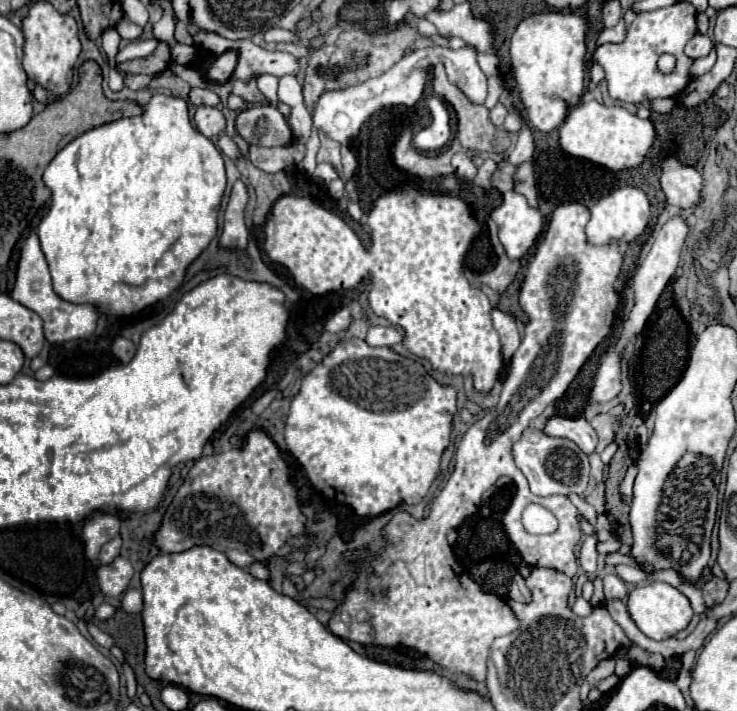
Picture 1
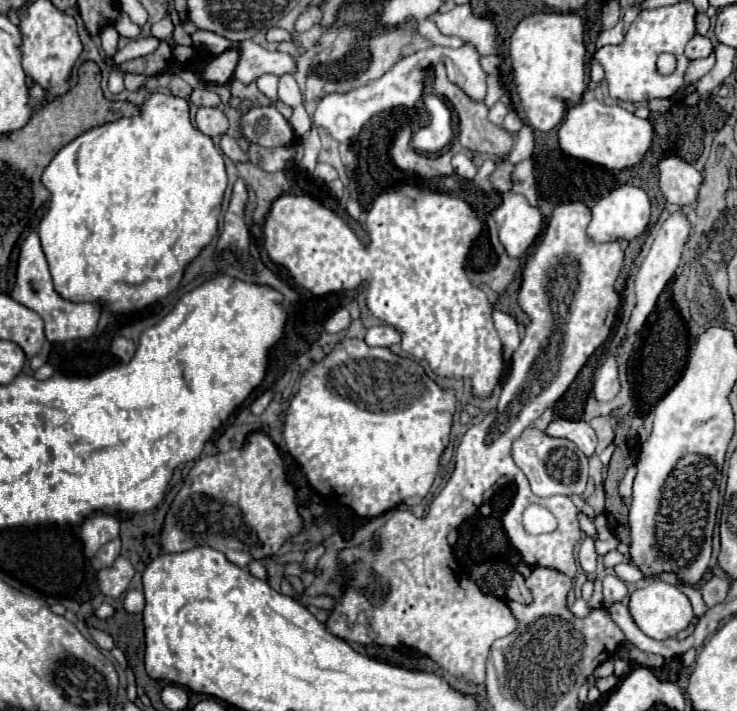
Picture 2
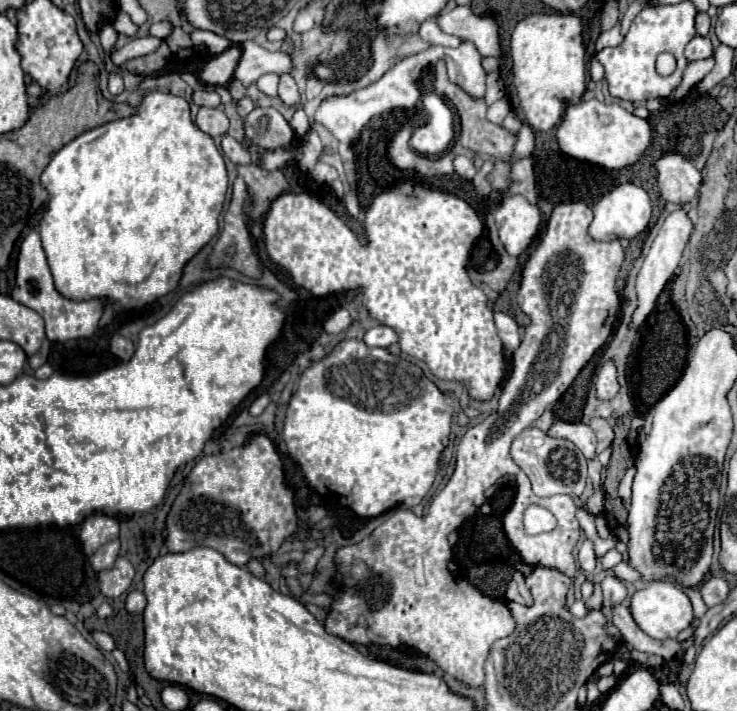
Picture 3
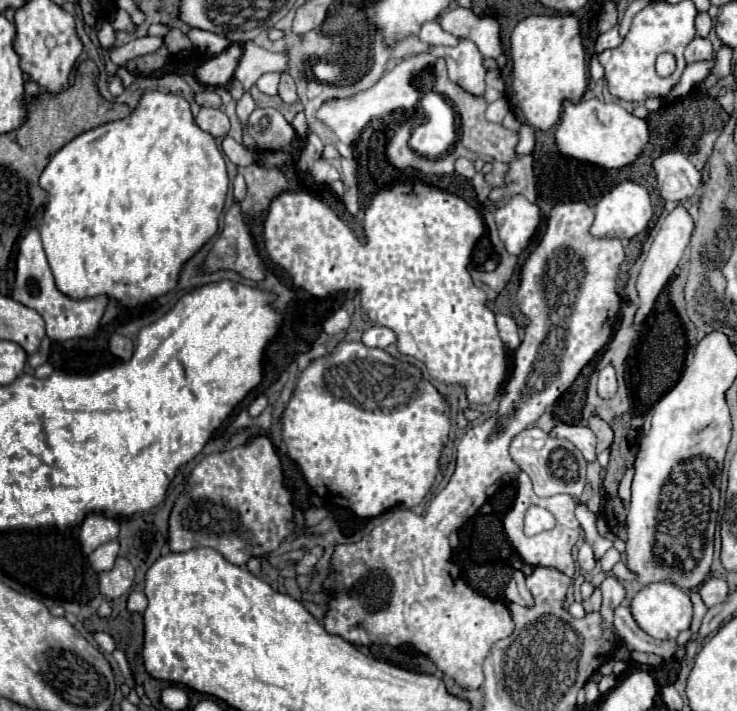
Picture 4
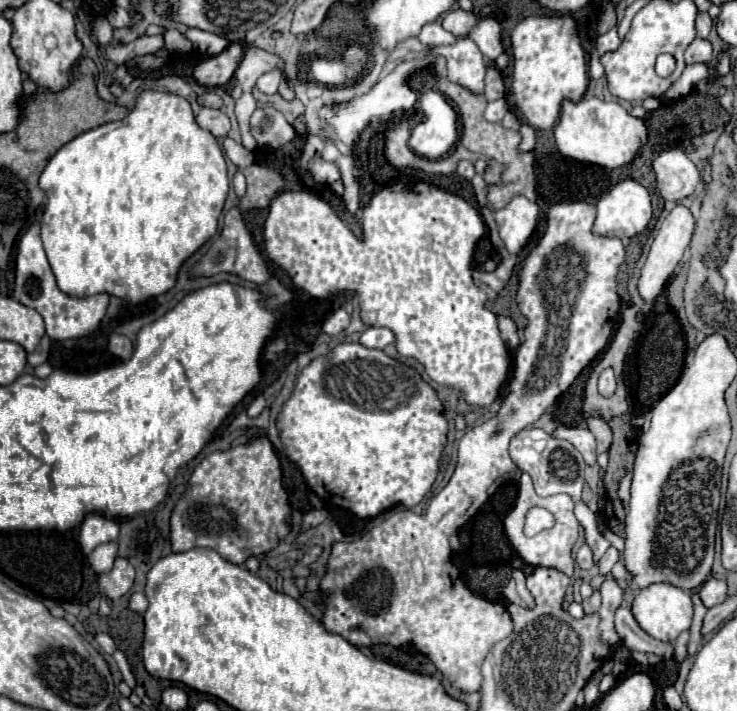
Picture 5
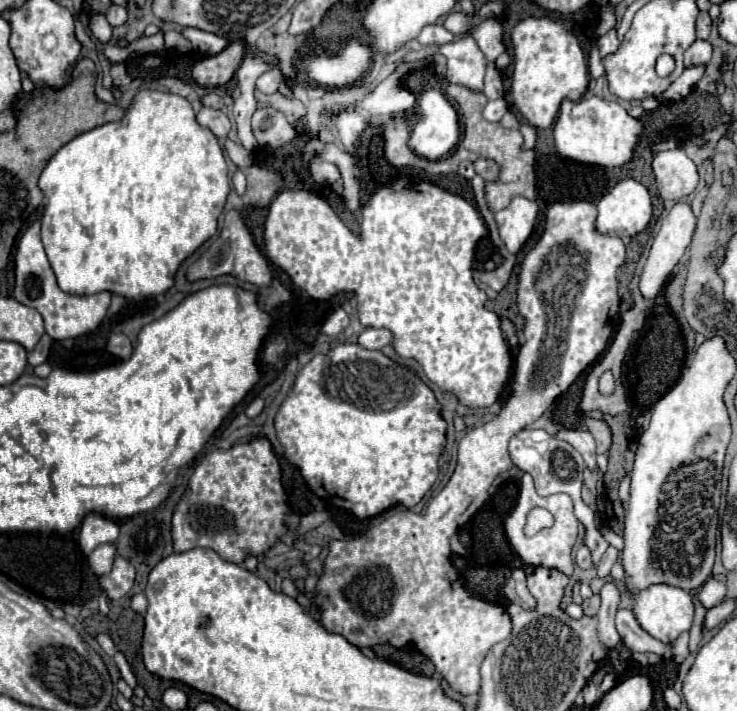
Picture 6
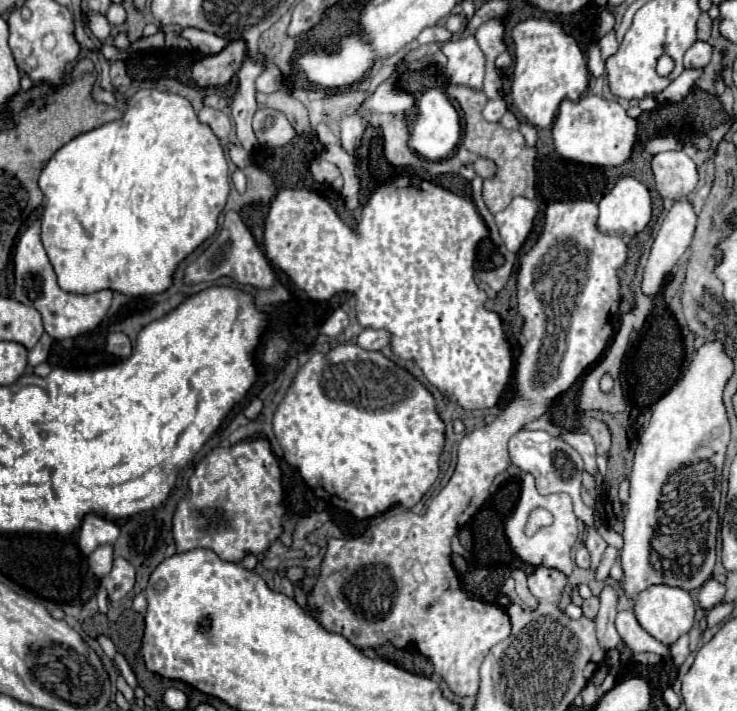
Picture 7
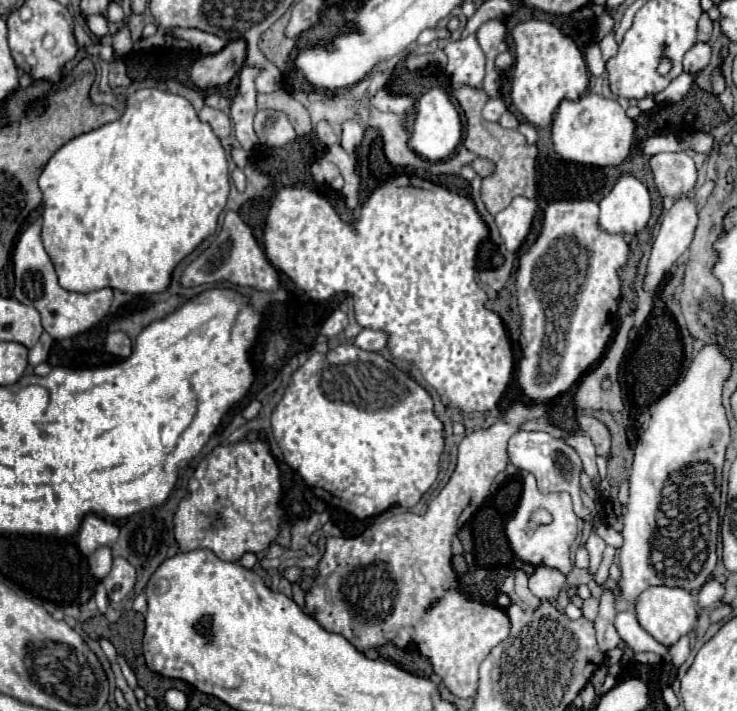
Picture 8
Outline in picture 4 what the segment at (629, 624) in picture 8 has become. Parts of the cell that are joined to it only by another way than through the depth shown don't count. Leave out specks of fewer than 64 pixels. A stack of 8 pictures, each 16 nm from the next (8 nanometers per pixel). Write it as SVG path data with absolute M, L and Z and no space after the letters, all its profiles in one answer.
M618 606L618 608L614 610L614 626L616 626L622 642L624 642L630 650L658 654L658 656L662 656L664 660L672 658L672 656L676 654L676 650L678 650L678 642L676 642L676 640L660 642L660 640L650 638L646 632L642 632L642 630L638 628L638 624L634 622L632 614L630 614L630 608L626 608L626 606Z

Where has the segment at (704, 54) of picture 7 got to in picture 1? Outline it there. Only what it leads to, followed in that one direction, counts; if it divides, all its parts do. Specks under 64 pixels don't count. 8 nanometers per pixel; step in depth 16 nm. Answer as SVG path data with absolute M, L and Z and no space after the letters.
M700 32L686 44L686 56L692 56L692 58L702 58L710 50L712 50L712 40Z

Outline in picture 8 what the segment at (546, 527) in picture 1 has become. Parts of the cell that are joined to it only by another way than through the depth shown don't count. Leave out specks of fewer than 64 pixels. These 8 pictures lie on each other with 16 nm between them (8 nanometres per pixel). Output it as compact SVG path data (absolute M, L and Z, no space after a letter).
M540 509L536 511L531 517L528 525L528 532L531 534L537 529L538 526L542 524L549 524L551 521L551 514L544 509Z

